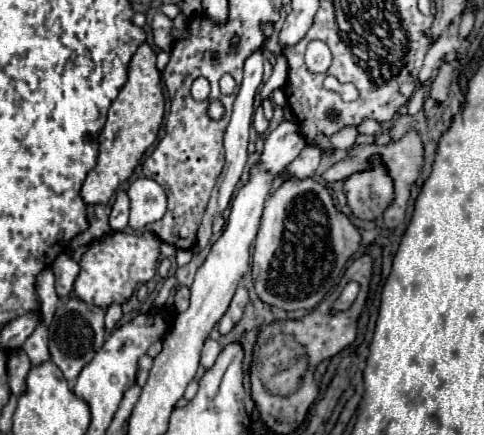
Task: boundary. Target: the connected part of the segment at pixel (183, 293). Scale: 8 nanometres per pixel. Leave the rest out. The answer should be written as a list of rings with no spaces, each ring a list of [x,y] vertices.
[[[180,287],[174,295],[174,307],[182,313],[188,309],[188,299],[190,299],[190,289],[188,287]]]

